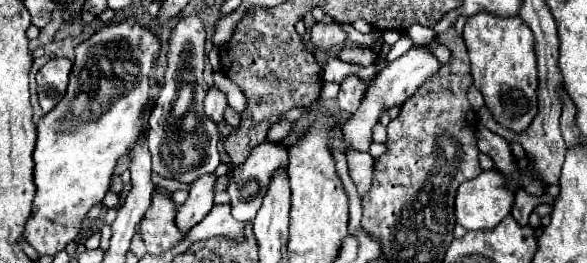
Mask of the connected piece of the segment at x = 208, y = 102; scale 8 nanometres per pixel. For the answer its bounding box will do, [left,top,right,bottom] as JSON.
[204,87,228,123]

